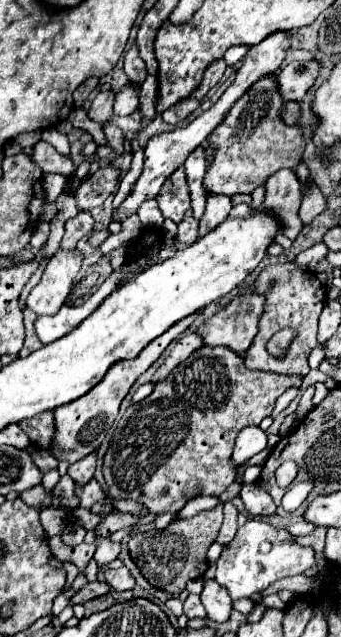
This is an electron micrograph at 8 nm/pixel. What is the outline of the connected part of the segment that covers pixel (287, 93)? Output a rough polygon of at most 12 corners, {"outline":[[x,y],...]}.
{"outline":[[291,61],[277,73],[285,101],[301,101],[317,61]]}

